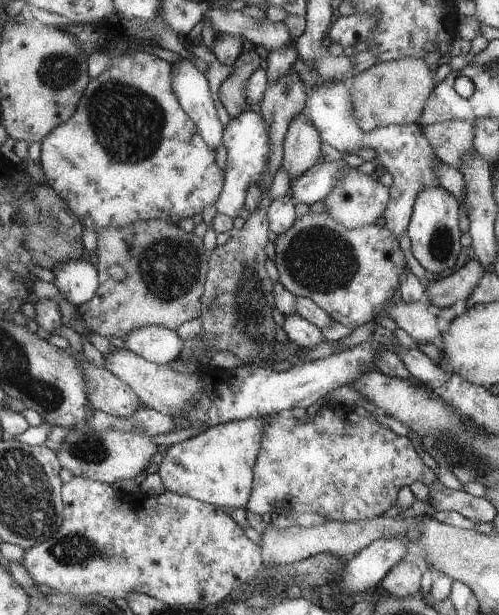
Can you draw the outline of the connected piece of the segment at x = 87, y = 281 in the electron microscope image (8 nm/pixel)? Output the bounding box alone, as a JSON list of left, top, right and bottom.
[52,259,100,309]

